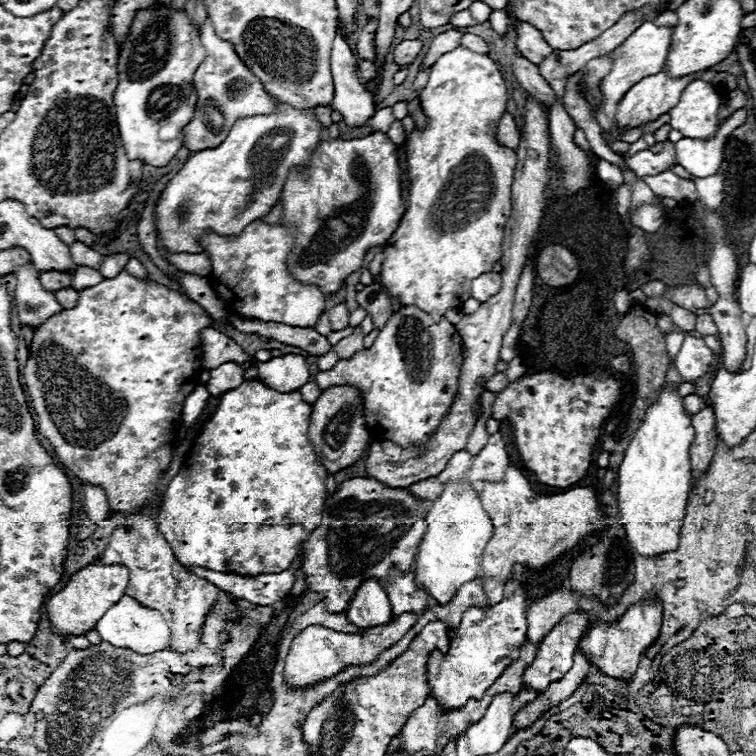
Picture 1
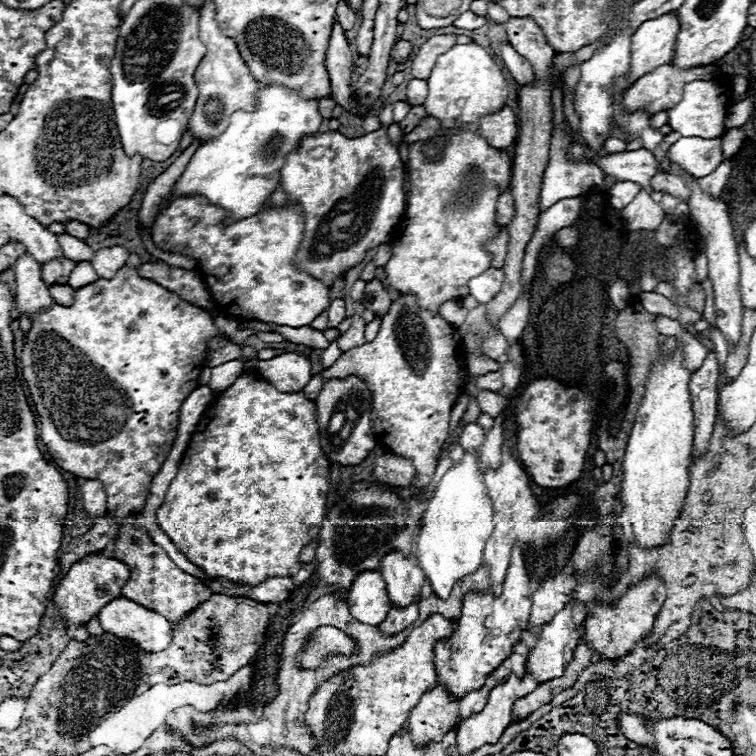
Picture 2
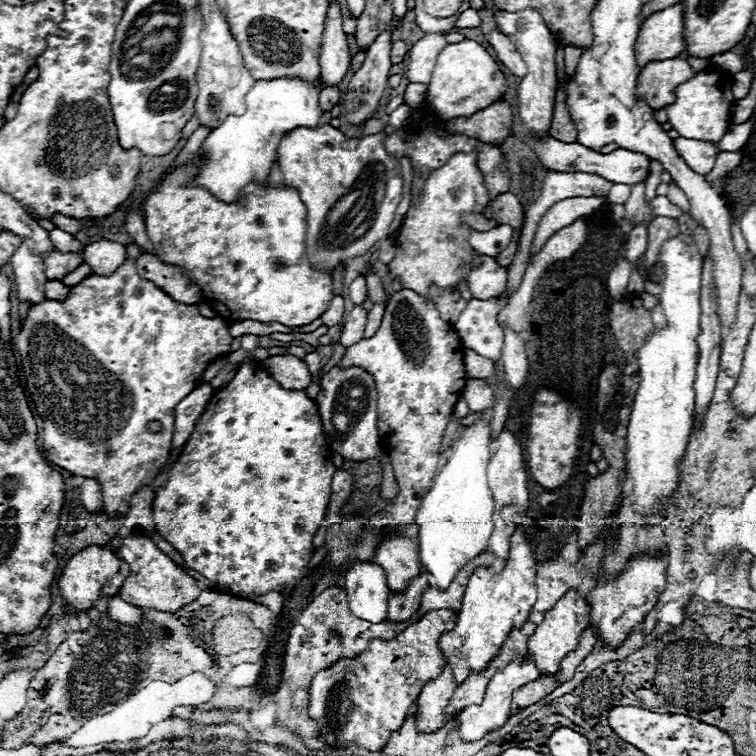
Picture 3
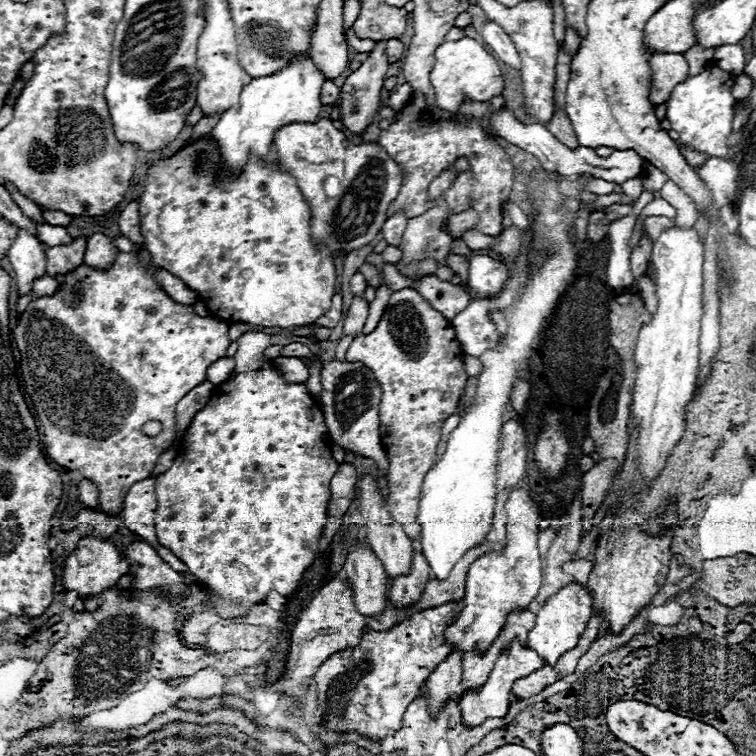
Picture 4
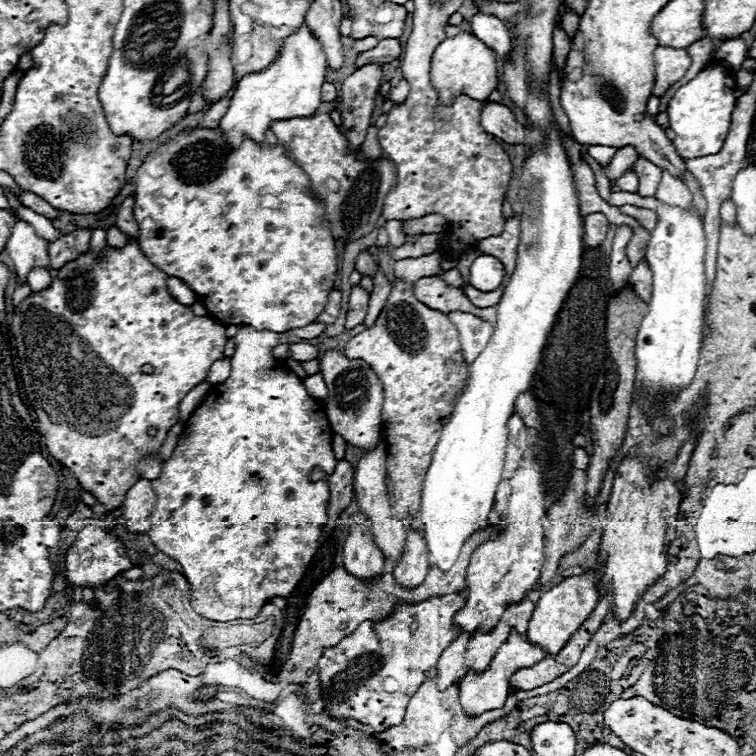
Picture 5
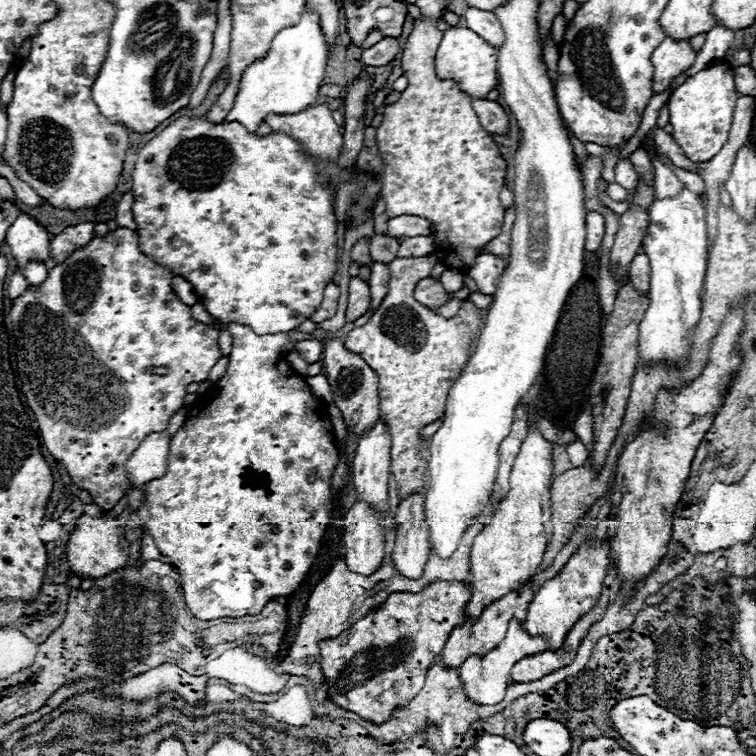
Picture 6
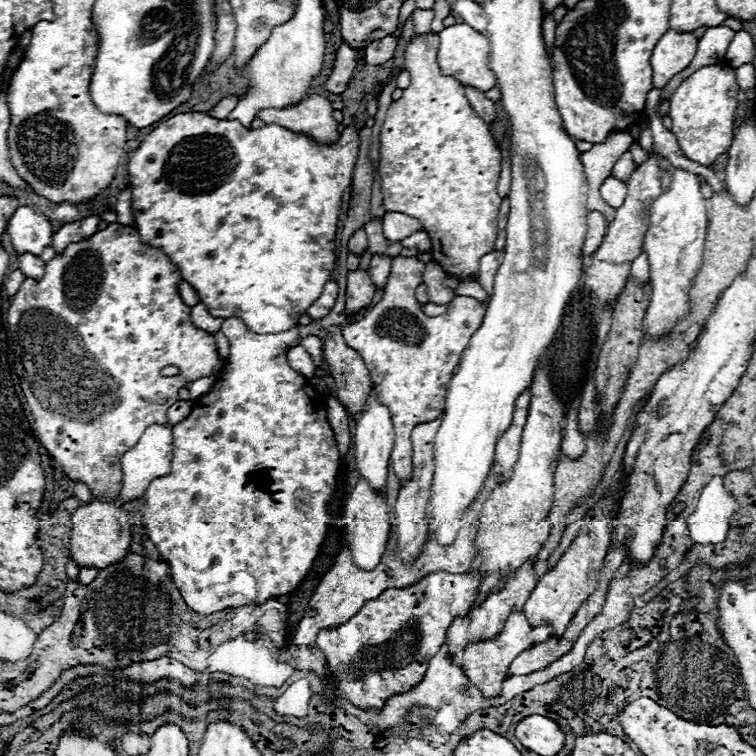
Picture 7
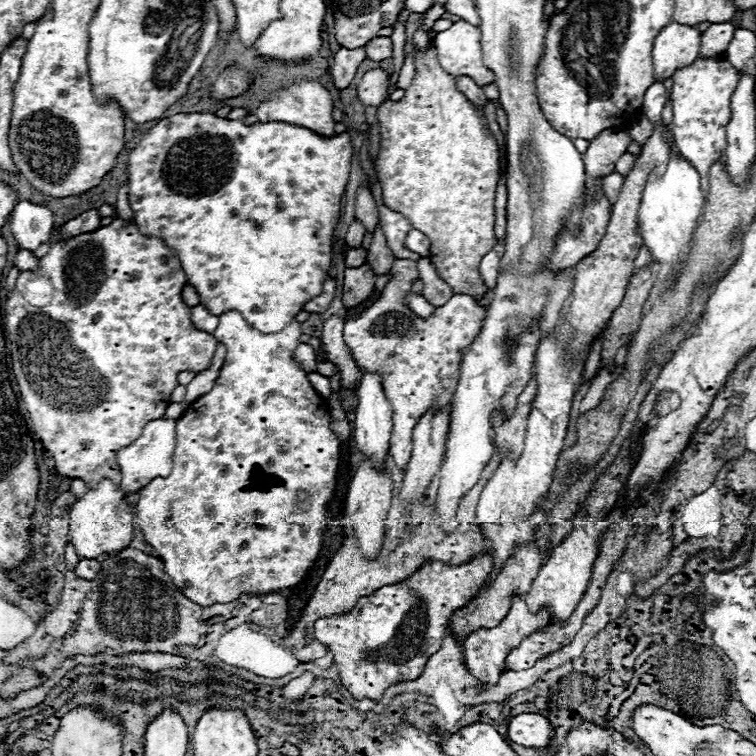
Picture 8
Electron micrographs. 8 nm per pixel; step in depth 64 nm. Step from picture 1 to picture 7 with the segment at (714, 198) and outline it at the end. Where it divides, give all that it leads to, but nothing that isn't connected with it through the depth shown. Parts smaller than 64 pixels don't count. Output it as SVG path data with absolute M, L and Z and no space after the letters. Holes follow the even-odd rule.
M728 64L704 66L692 76L688 76L670 98L670 118L672 134L676 136L686 158L710 166L720 154L724 154L732 142L732 124L736 112L738 84L734 68Z

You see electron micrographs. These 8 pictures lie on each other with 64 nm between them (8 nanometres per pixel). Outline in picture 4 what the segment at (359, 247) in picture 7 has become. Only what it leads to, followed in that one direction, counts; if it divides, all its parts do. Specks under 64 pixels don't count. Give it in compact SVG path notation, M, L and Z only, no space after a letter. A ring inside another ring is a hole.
M362 264L360 266L360 274L366 278L366 282L376 290L378 288L378 284L382 282L382 276L380 276L380 272L372 266L372 264Z

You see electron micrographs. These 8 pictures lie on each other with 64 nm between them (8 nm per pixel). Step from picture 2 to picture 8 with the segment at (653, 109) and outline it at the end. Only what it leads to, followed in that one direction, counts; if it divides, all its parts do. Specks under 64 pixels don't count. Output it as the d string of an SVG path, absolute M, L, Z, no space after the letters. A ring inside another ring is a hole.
M670 22L654 40L652 60L654 60L654 78L664 82L674 76L678 68L692 64L700 48L700 32L696 26L680 26Z

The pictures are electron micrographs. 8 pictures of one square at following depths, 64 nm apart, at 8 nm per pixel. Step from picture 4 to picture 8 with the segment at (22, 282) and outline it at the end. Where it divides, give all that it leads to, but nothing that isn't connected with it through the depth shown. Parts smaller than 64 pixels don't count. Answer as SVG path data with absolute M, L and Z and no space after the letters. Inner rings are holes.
M18 202L12 210L10 228L20 250L34 252L40 244L50 240L54 228L54 216L48 208L32 204L32 202Z

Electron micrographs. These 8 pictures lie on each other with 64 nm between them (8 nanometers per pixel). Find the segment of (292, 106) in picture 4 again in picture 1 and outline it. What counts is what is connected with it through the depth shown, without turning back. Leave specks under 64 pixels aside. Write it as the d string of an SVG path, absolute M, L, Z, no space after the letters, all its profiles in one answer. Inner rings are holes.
M278 102L278 110L280 110L278 114L270 114L270 116L250 116L250 118L246 118L246 120L234 124L234 128L230 130L228 138L226 138L218 148L214 148L214 150L202 150L202 152L192 154L190 160L182 166L182 170L166 184L166 188L162 190L162 194L160 194L158 202L156 202L156 212L154 212L154 214L156 214L158 240L162 242L162 246L164 246L168 252L172 252L172 254L178 254L178 252L200 254L200 252L204 250L204 246L200 246L198 240L200 240L208 230L212 230L212 232L216 232L216 234L220 234L220 236L238 236L238 234L242 234L242 230L244 230L248 224L252 224L254 220L264 218L264 216L272 210L272 206L278 204L278 200L280 200L280 196L282 196L282 190L284 190L284 184L286 184L286 180L288 180L290 170L292 170L294 166L308 166L308 164L310 164L310 156L312 156L312 152L316 150L316 146L318 146L318 142L320 142L320 122L314 118L312 110L296 110L296 108L290 108L290 106L282 104L282 102Z

